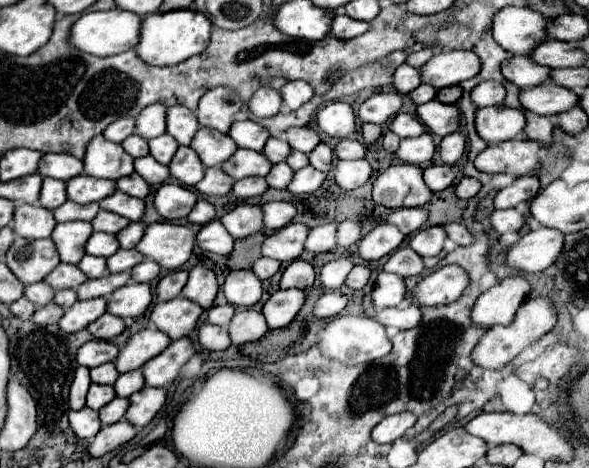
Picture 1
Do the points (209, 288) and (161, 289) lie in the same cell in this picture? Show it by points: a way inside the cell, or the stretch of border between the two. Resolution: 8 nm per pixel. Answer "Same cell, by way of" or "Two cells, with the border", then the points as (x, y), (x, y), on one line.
Two cells, with the border (181, 296), (182, 291), (184, 290), (184, 285), (186, 285), (186, 283), (188, 282), (189, 271)

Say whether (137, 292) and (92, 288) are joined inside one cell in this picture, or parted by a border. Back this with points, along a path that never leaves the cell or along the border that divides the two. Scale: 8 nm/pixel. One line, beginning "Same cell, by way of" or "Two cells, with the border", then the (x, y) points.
Two cells, with the border (107, 298), (116, 289), (119, 289), (120, 287), (123, 287), (124, 285), (127, 285), (131, 282)

